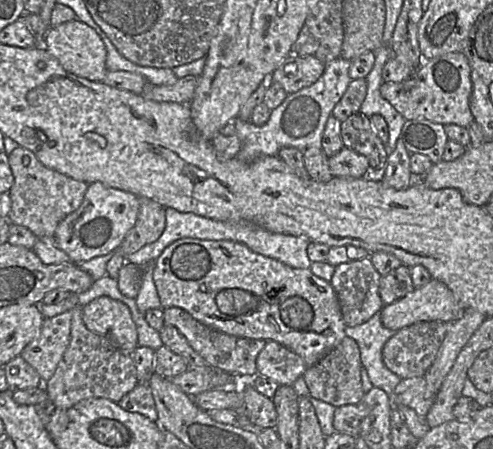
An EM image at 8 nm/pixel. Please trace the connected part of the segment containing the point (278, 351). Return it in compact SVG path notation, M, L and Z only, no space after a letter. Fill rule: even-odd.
M267 341L256 360L257 375L270 378L280 386L292 386L293 383L304 375L306 365L302 358L287 347L276 341Z

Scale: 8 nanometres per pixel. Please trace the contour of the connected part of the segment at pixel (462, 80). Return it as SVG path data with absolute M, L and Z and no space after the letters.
M459 51L424 61L409 78L400 83L383 83L380 87L380 94L407 121L415 119L427 119L443 126L455 124L466 128L468 128L474 121L469 106L469 100L472 94L470 66L466 56Z

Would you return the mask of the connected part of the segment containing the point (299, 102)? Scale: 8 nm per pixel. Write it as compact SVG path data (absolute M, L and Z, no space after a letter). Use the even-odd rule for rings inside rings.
M338 57L325 65L322 76L312 85L288 94L284 101L271 110L268 121L257 126L251 121L235 118L236 135L241 141L237 157L251 162L261 156L277 156L283 147L294 147L299 151L307 148L322 148L322 137L328 117L344 95L351 81L349 76L351 61Z

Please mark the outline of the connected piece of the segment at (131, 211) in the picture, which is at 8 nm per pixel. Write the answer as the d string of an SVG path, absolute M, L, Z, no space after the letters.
M102 183L88 184L79 208L65 217L57 226L54 239L75 264L116 251L135 225L140 208L139 197Z

